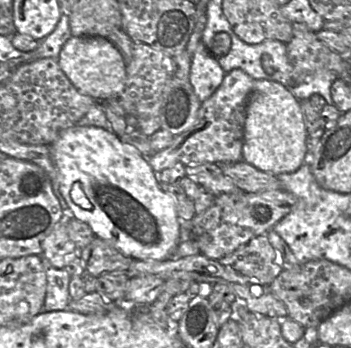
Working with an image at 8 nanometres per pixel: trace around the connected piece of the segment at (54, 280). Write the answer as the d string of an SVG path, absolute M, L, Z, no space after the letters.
M41 255L41 263L46 275L46 296L42 312L68 310L71 301L69 295L70 275L63 269L54 267Z

